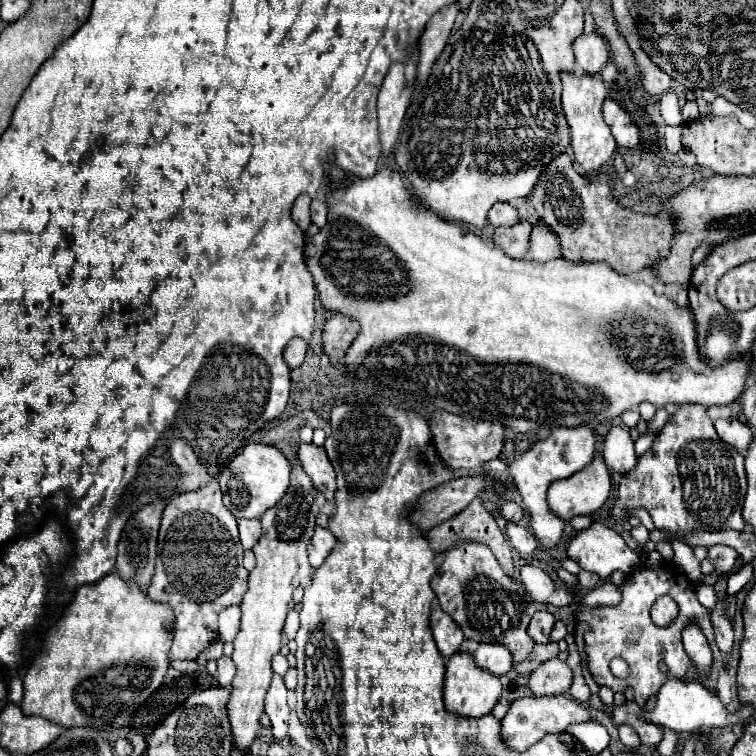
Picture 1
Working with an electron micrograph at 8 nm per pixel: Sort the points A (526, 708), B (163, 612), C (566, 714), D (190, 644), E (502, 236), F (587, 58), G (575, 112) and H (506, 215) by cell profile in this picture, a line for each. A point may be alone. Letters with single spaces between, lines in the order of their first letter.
A C
B
D
E
F
G
H

